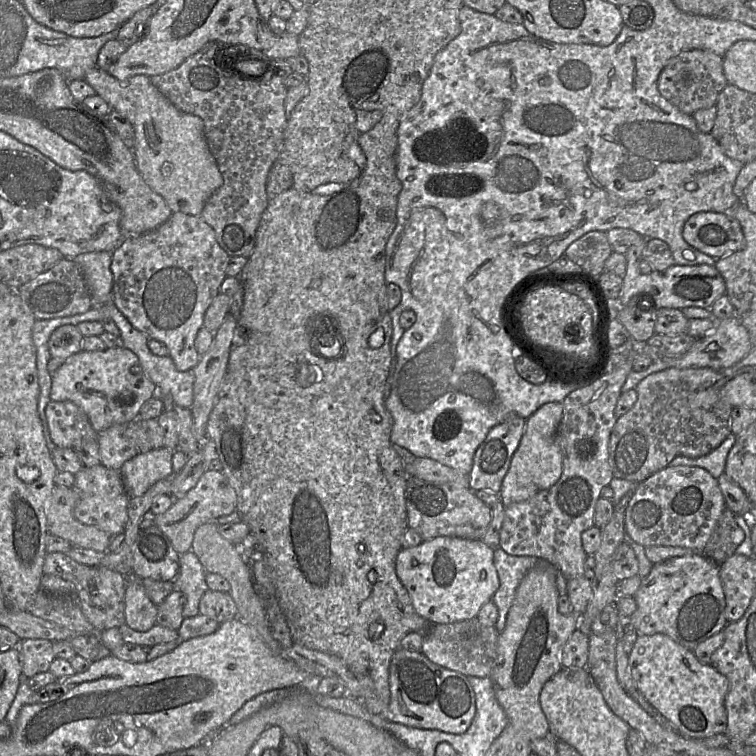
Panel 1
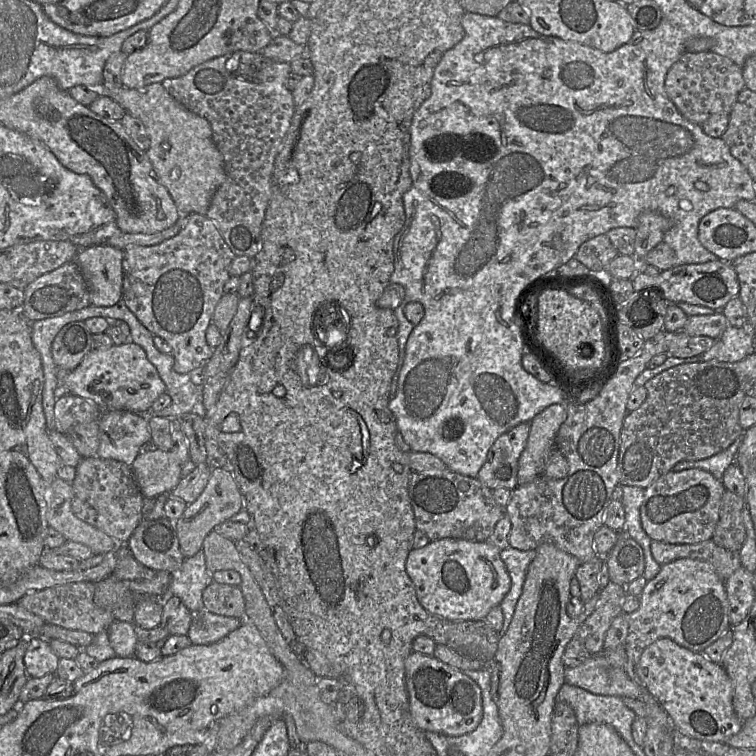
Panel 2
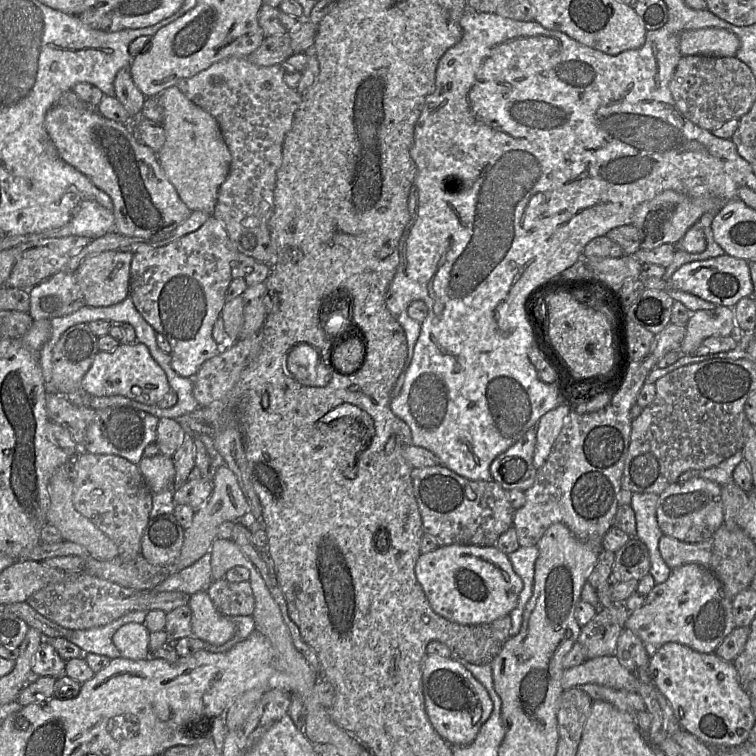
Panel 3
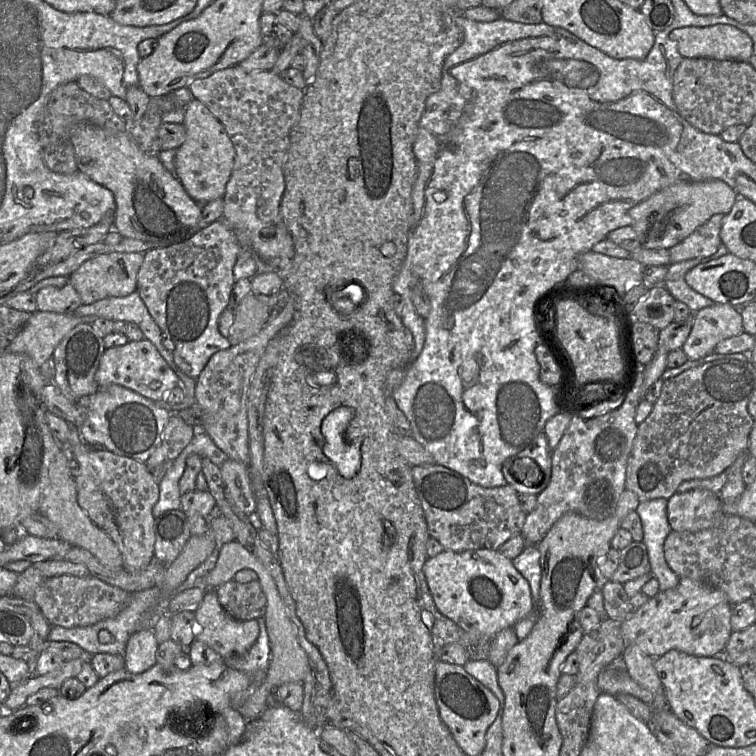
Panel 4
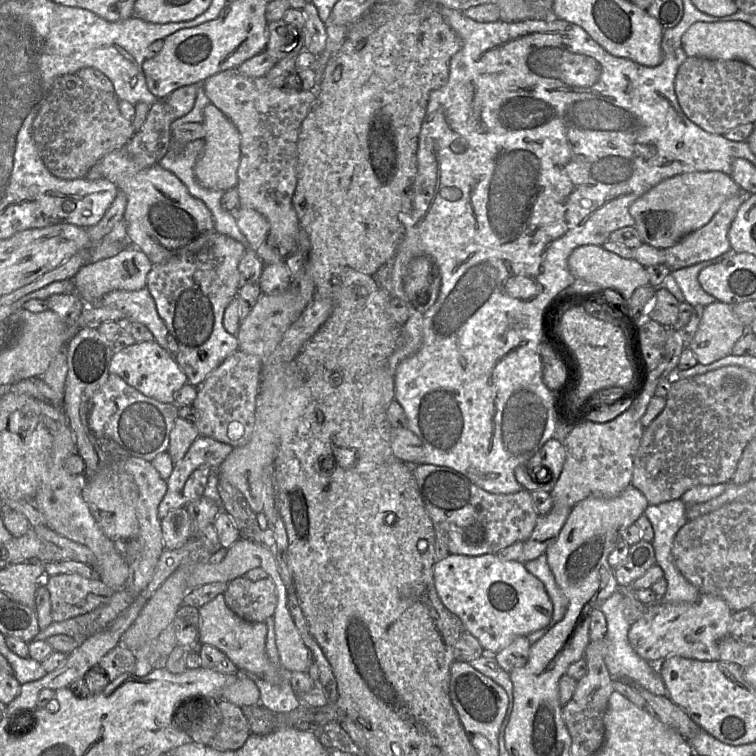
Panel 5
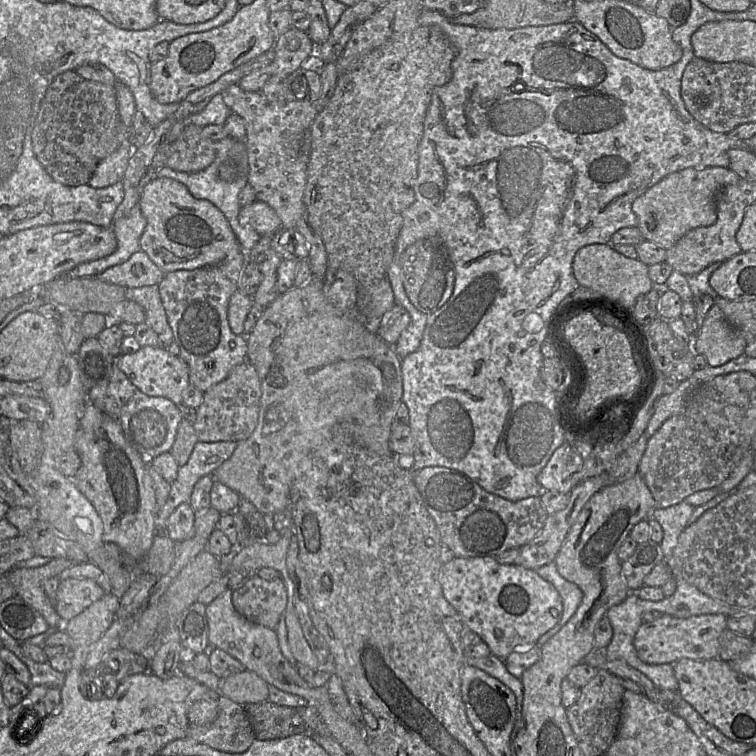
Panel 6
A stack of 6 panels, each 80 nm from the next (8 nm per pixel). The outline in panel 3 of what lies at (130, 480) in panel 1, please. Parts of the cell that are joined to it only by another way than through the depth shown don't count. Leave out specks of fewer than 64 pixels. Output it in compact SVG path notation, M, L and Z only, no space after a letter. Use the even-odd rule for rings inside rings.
M161 453L143 457L138 463L139 470L153 494L175 483L176 470L173 459Z

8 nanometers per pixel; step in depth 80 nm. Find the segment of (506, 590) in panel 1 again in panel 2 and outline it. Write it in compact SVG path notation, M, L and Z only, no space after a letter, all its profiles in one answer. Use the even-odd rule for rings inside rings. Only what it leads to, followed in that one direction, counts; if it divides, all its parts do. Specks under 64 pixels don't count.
M508 547L500 551L500 556L511 578L510 590L500 603L504 621L503 626L499 631L501 635L503 635L512 621L516 604L522 593L529 565L536 557L536 549L518 550L516 548Z

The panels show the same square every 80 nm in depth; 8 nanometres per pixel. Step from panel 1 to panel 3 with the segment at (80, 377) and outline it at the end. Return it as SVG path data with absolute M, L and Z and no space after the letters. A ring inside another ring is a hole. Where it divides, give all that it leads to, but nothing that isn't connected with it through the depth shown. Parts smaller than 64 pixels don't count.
M121 343L114 350L99 351L81 381L81 389L92 397L123 396L146 405L156 403L171 388L167 376L142 343Z

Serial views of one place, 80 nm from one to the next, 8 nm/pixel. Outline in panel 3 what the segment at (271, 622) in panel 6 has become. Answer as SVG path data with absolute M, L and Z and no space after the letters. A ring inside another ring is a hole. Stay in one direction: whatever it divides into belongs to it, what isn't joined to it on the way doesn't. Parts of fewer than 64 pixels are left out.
M224 579L213 581L207 589L216 609L223 615L252 616L255 599L249 581L230 582Z

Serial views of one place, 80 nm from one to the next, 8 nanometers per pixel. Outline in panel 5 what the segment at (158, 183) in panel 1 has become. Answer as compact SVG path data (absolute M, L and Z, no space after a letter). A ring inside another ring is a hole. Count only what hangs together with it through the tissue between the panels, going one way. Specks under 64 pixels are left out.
M209 103L203 109L204 150L194 166L197 181L205 188L228 191L235 188L241 158L241 137L236 126L216 106Z

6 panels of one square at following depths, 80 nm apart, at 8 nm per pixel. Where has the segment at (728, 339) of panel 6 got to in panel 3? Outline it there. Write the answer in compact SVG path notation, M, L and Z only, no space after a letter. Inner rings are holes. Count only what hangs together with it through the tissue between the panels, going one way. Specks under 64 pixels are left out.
M716 306L690 314L686 333L680 346L683 355L693 356L700 344L708 337L725 337L736 331L733 307Z

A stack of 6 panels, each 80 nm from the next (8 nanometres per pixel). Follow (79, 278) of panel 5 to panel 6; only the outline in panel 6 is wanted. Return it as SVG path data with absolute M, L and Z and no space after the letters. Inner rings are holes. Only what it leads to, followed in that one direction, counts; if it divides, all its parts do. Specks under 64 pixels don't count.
M140 249L133 253L126 262L112 266L96 276L88 277L96 277L101 281L120 285L125 288L138 288L158 285L164 278L165 274L166 273L162 271L143 250Z

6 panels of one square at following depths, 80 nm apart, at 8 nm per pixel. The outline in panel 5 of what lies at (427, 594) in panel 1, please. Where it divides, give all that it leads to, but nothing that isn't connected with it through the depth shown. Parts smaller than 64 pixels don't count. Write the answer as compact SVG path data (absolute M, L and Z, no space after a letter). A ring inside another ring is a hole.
M449 554L446 558L435 562L433 578L443 605L459 617L464 630L477 638L484 650L493 654L510 645L517 637L526 637L547 627L551 622L553 604L543 583L517 561L504 561L496 554L480 556Z

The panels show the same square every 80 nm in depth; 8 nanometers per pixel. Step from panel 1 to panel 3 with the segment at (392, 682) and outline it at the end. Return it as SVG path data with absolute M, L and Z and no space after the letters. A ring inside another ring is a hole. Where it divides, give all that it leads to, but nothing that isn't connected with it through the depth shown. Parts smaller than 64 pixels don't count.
M427 655L423 661L422 684L425 710L436 732L451 745L470 745L493 710L485 687L459 659L435 655Z

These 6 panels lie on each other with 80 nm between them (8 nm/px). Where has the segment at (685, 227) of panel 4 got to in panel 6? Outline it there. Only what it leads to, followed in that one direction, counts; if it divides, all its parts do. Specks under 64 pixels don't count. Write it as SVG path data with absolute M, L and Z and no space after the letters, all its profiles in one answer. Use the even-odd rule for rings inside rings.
M729 167L687 168L667 175L632 203L643 238L666 249L687 232L713 225L717 218L716 196L726 186L736 184L740 177Z

